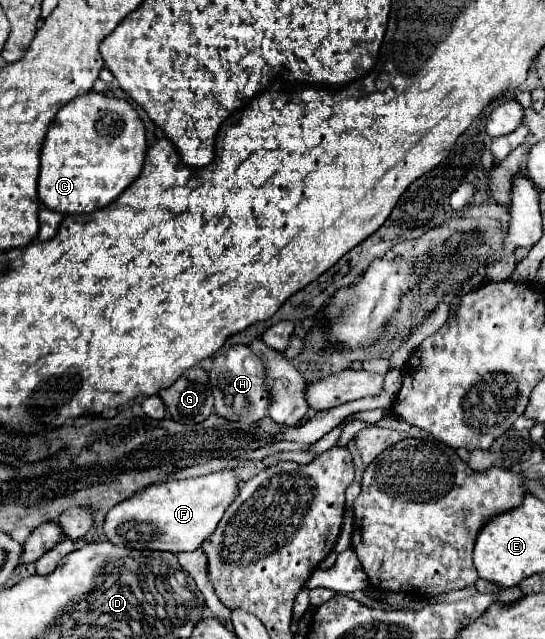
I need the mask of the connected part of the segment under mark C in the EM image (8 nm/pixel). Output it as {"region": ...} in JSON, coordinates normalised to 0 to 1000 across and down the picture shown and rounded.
{"region":[[[171,141],[134,153],[105,175],[79,219],[72,313],[108,335],[167,335],[200,322],[259,272],[266,228],[266,197],[233,156]]]}

